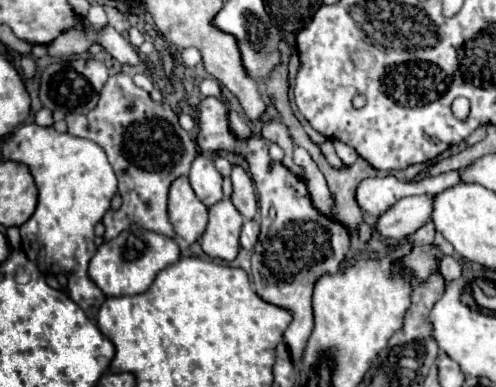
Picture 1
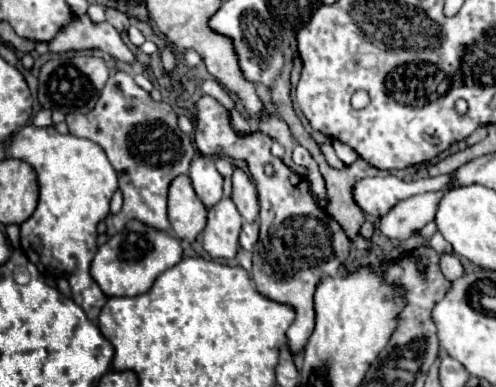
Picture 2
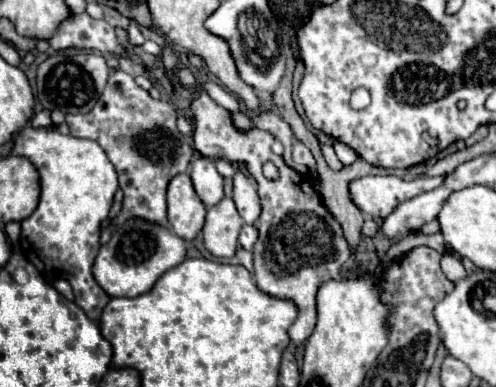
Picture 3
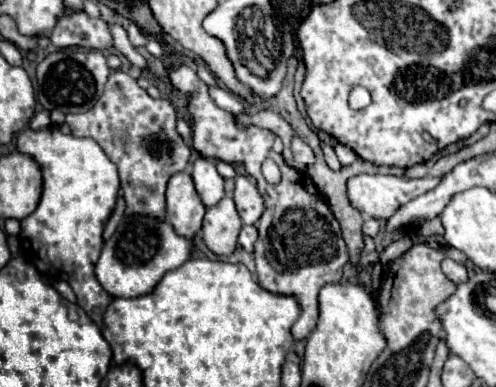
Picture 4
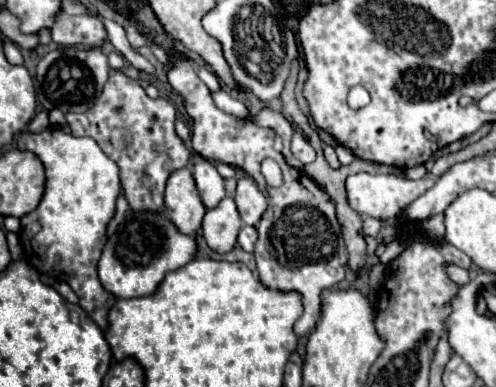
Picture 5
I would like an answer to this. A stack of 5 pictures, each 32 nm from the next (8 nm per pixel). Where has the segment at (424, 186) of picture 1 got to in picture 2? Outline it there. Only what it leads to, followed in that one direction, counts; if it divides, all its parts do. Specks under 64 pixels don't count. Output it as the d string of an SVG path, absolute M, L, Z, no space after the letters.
M442 174L436 178L414 178L414 180L400 180L396 176L382 176L382 178L364 178L354 186L354 200L362 208L362 212L370 216L384 216L396 202L424 194L424 192L438 192L448 188L454 182L454 174Z

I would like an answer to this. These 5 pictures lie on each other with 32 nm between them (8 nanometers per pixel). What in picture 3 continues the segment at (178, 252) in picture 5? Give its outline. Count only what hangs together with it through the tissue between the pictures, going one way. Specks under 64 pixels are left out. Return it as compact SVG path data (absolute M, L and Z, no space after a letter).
M134 218L128 220L120 230L116 230L112 238L100 248L92 266L92 274L108 296L134 298L148 292L166 270L178 266L184 258L184 240L172 234L170 228L160 228L156 224Z

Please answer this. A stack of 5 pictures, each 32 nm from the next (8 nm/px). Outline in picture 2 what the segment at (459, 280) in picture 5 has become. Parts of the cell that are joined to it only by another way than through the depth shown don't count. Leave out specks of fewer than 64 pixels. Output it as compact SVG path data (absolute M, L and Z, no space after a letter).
M442 254L442 258L440 258L440 270L442 270L444 278L450 280L450 282L456 280L456 278L460 278L464 274L464 268L462 268L460 260L456 256L452 256L452 254Z

